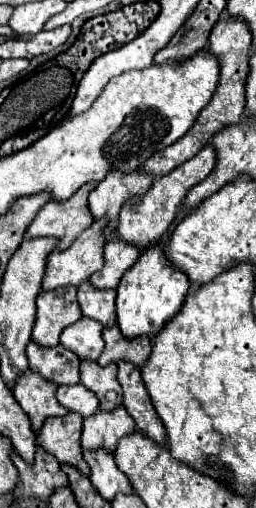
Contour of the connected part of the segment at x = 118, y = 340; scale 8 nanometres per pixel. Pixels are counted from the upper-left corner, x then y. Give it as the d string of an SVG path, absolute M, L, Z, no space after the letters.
M119 326L103 328L103 340L105 340L105 350L97 360L99 366L107 366L109 362L119 362L119 360L129 360L137 366L143 366L143 362L151 354L151 340L147 336L127 340L121 334Z

